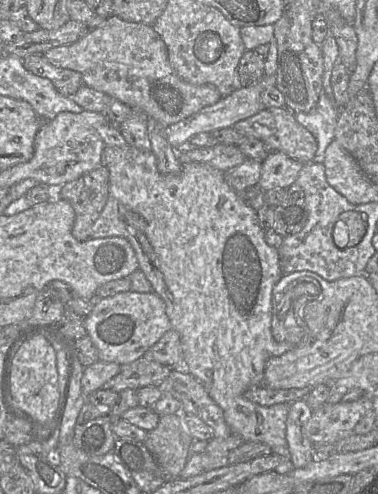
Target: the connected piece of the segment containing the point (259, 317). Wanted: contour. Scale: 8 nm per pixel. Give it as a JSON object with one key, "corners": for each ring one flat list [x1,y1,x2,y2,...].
{"corners":[[130,145,125,147,106,146,103,151,103,164,109,171,109,195,107,203,98,219,91,227,91,238,104,238,120,236,129,241,138,259,139,269,143,271,146,278,152,284,154,291,164,300,166,312,171,321,172,329,177,331,181,338,183,358,188,366,189,372,199,380,205,387,209,396,223,410,225,421,232,435,241,437,246,441,260,442,268,445,272,453,279,454,290,460,288,443,286,439,286,421,289,411,289,404,280,403,273,406,261,406,251,402,244,397,244,393,251,387,263,385,264,370,266,362,271,357,281,356,294,348,301,347,301,343,292,344,289,342,278,342,273,338,271,323,275,312,274,287,283,276,279,251,277,248,267,244,265,240,265,229,260,225,257,218,257,211,248,206,234,191,225,179,225,172,218,170,208,164,191,162,183,164,178,174,162,174,157,167,157,160,154,153,139,150]]}

